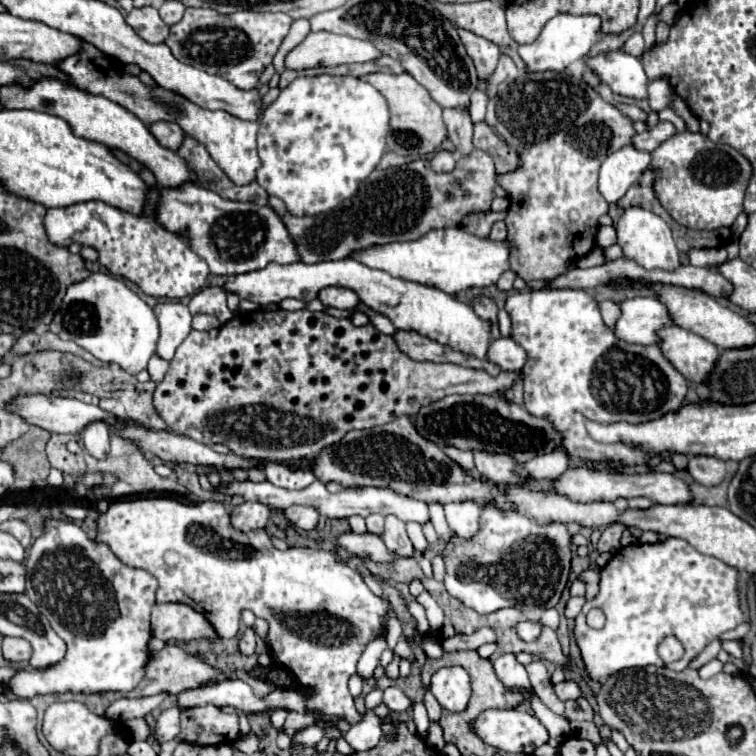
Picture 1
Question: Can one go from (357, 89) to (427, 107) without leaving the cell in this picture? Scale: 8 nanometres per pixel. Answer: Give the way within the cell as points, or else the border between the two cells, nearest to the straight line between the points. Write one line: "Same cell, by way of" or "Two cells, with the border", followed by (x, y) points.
Two cells, with the border (362, 78), (364, 81), (376, 86), (384, 94), (384, 97), (387, 98), (388, 107), (391, 110), (391, 133), (387, 136), (388, 151)

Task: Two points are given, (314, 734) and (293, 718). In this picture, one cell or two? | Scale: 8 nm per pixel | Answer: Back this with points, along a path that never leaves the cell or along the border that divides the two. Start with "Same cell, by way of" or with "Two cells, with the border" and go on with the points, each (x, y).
Two cells, with the border (292, 739), (300, 731), (303, 731), (305, 728), (310, 728), (312, 725), (315, 725), (317, 723)

